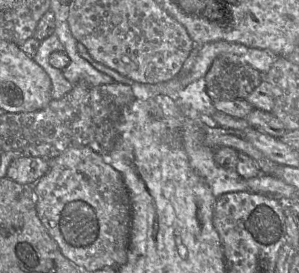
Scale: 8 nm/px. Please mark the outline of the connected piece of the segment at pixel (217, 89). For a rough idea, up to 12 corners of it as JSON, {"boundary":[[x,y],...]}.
{"boundary":[[217,57],[205,75],[214,100],[246,99],[263,74]]}

